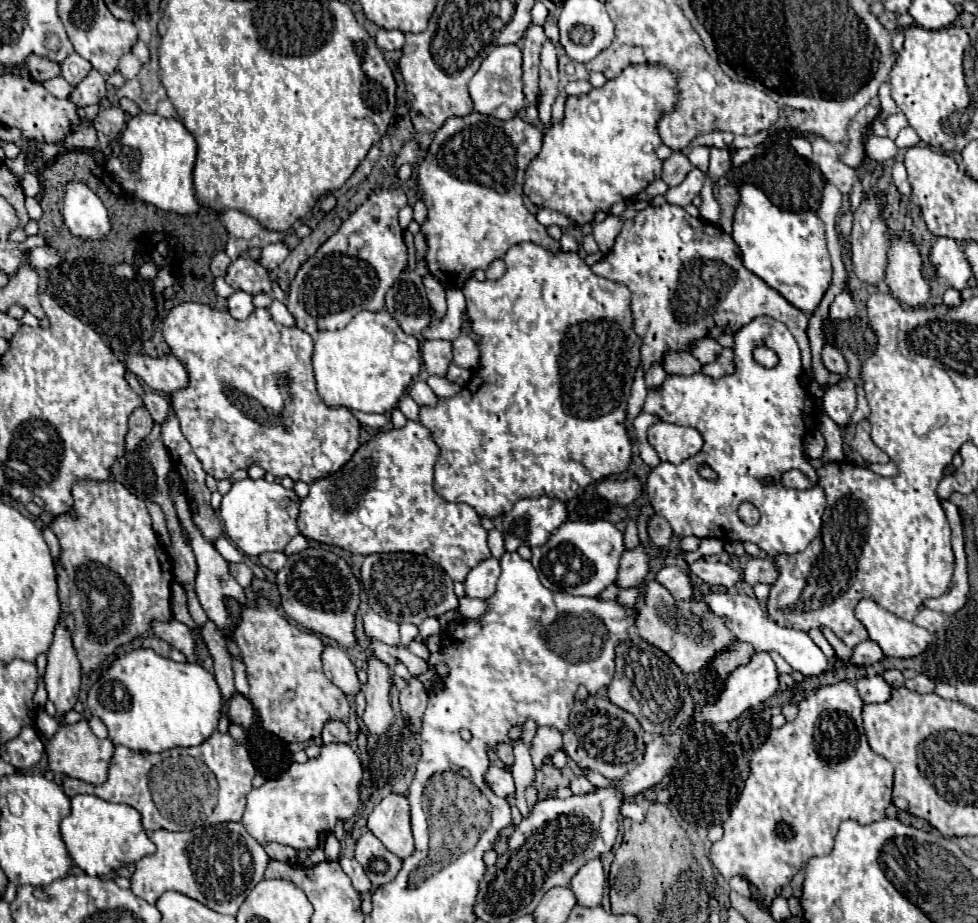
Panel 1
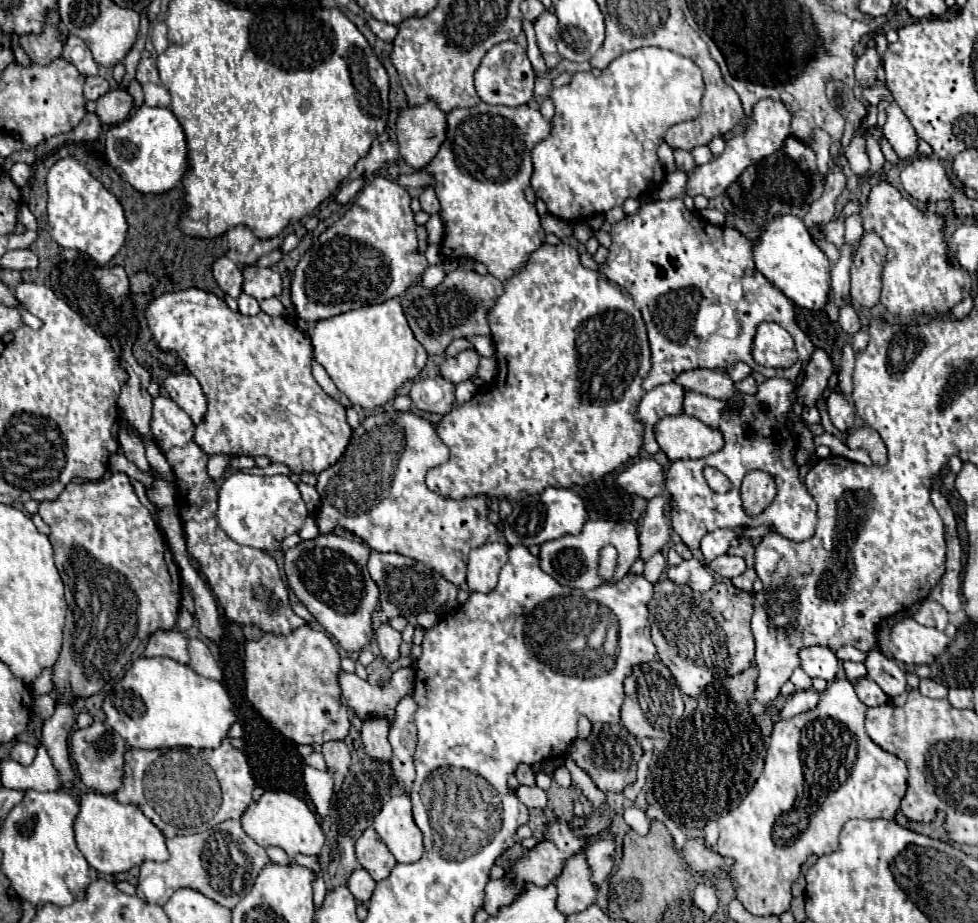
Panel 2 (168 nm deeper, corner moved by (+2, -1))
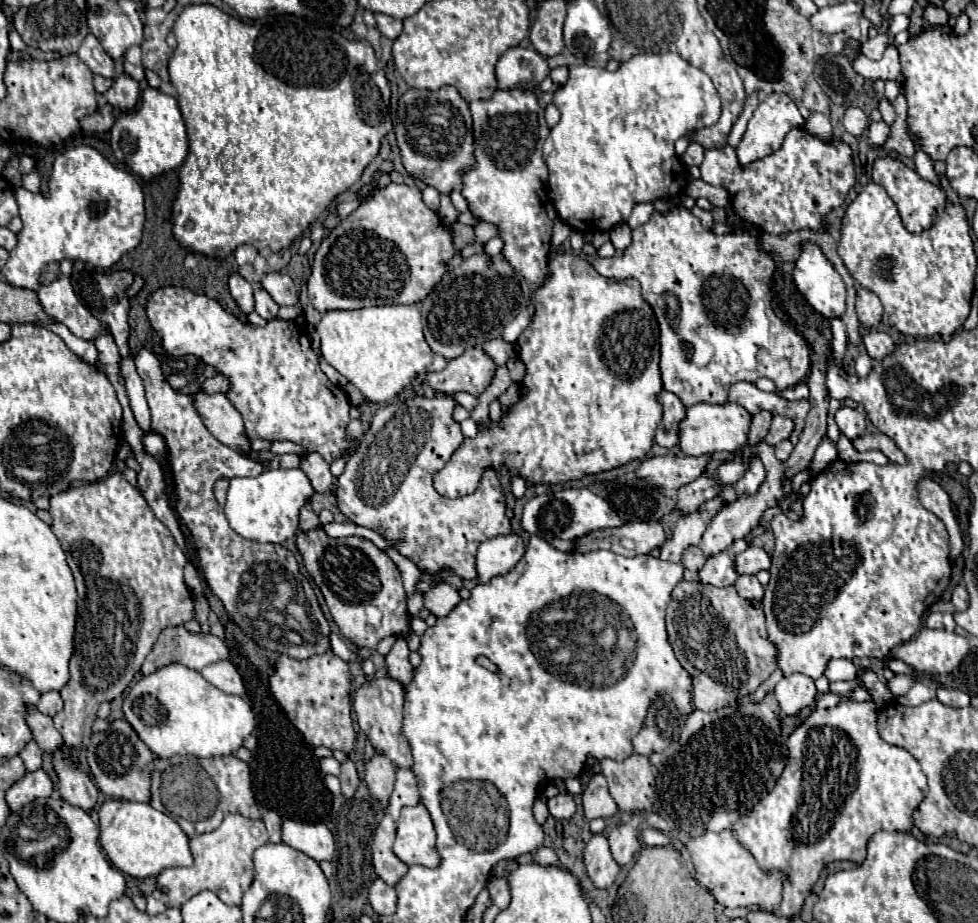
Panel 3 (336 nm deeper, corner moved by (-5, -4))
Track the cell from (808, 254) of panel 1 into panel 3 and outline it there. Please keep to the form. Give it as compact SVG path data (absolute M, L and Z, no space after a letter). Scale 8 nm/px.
M803 244L803 252L795 262L793 278L797 290L821 316L843 316L847 286L817 244Z

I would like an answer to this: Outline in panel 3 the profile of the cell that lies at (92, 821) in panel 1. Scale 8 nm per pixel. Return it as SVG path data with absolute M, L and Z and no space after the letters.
M107 800L99 806L99 826L101 846L107 852L111 864L133 878L157 876L161 870L171 866L193 866L187 834L171 816L157 812L151 804Z

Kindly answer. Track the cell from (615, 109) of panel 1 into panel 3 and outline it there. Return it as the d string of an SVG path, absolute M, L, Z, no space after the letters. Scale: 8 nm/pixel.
M675 52L637 54L621 62L615 72L607 68L569 66L569 80L553 92L553 104L561 112L561 120L549 132L543 146L543 158L549 168L549 196L561 220L583 234L607 232L627 222L633 206L639 202L679 196L683 182L687 186L687 166L683 172L683 164L675 154L675 142L691 130L715 124L721 114L719 94L711 78Z

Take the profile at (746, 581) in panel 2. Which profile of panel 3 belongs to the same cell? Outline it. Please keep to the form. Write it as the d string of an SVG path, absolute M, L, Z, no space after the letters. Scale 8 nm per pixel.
M747 574L739 576L735 582L735 590L745 600L759 600L759 602L763 600L763 586L755 576L747 576Z

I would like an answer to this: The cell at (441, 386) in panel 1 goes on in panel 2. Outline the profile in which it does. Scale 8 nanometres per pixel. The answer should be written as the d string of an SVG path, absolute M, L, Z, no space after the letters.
M464 381L464 383L458 383L456 385L456 403L464 403L468 401L472 395L474 395L476 387L472 381Z

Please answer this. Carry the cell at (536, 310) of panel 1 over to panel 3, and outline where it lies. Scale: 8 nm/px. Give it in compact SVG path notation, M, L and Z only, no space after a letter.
M557 254L549 262L549 274L551 274L549 280L533 296L533 302L537 306L535 318L533 318L531 326L517 340L519 356L527 364L527 374L521 382L521 400L509 412L503 414L501 422L491 422L491 426L479 428L477 438L465 438L461 448L447 462L447 466L435 474L435 490L447 498L459 498L459 496L473 494L475 488L479 486L483 468L499 468L501 464L507 464L511 472L519 472L529 484L535 484L535 482L559 484L565 480L575 480L575 478L583 478L587 474L597 474L603 470L623 466L635 458L641 460L653 446L655 430L657 430L657 426L661 422L661 414L663 414L663 408L657 400L657 396L663 390L661 374L659 374L659 324L657 324L657 318L653 316L651 306L641 296L641 286L635 282L605 278L585 258L581 258L577 254Z

